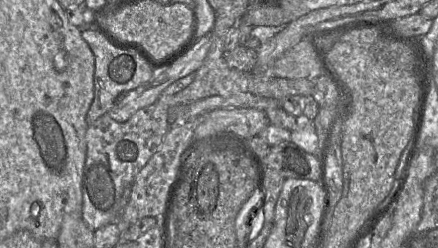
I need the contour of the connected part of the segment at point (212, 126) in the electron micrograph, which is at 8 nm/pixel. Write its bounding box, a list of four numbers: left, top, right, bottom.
[121,108,269,224]

